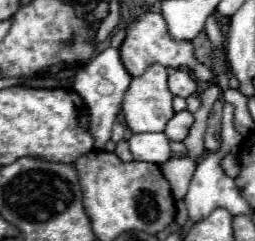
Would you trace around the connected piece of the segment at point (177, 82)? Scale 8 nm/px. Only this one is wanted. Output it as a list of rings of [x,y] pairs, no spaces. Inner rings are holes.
[[[175,70],[175,72],[169,76],[169,90],[171,90],[173,96],[187,98],[187,96],[191,96],[191,94],[197,94],[197,80],[195,80],[189,72]]]

